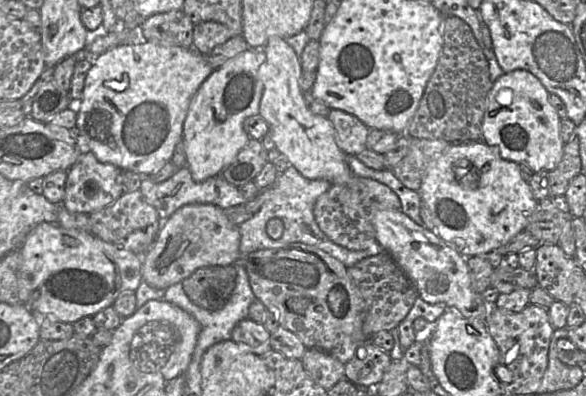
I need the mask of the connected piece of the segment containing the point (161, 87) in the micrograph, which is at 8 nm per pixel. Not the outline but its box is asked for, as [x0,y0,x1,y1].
[70,42,213,177]

